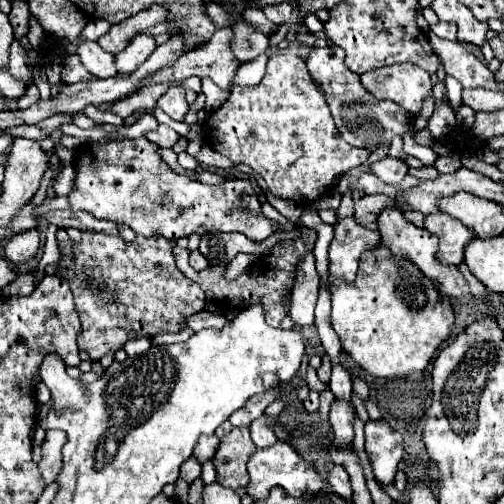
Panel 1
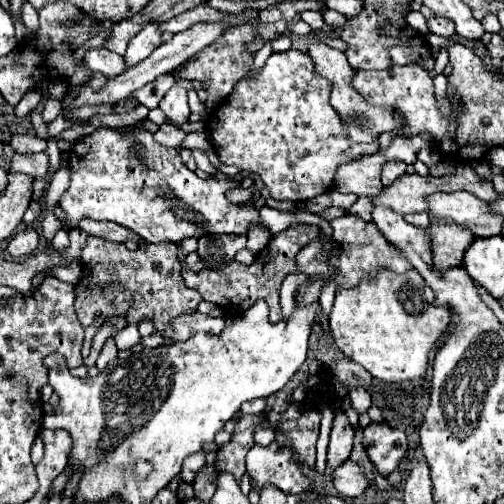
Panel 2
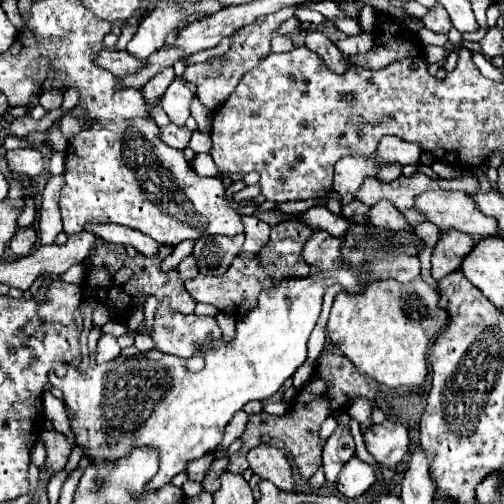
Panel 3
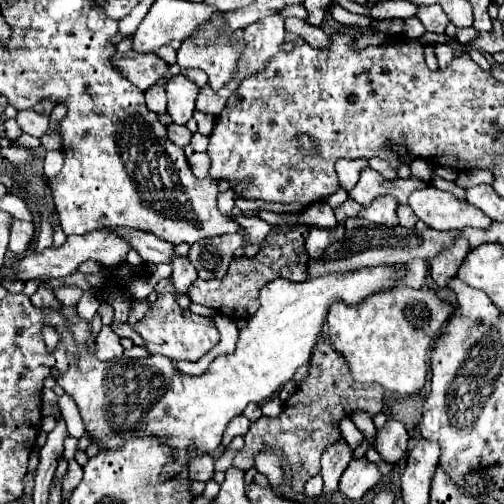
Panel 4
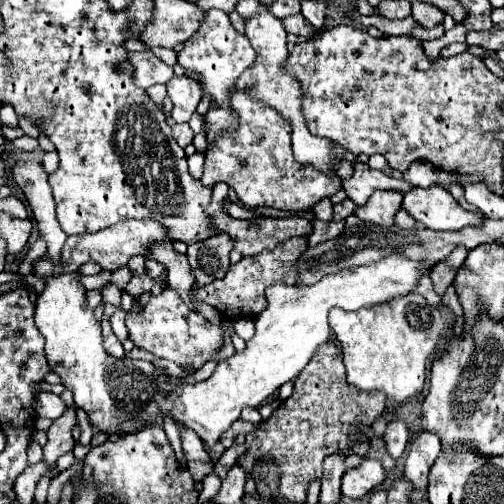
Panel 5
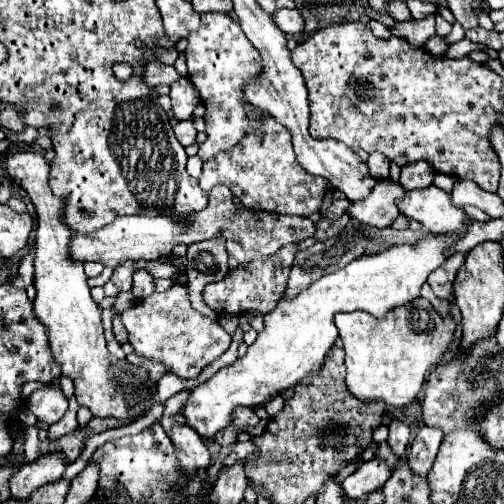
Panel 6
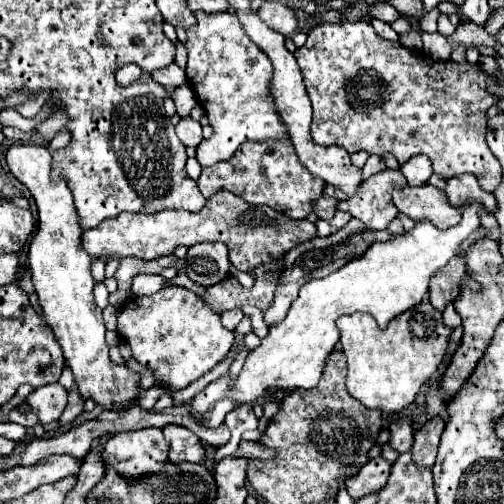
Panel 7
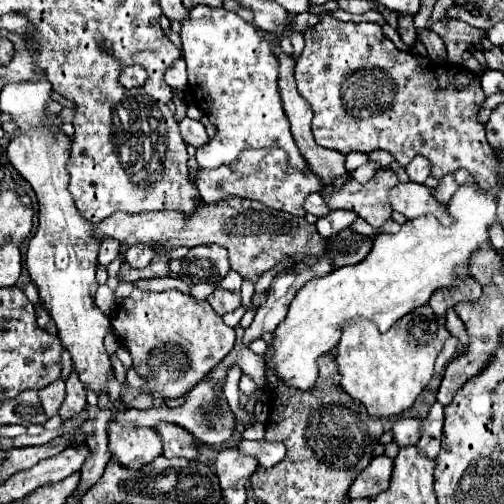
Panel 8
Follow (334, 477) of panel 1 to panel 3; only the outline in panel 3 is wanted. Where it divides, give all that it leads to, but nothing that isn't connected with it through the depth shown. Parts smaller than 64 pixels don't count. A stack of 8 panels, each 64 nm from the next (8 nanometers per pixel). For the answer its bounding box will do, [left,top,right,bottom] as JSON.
[336,458,376,498]

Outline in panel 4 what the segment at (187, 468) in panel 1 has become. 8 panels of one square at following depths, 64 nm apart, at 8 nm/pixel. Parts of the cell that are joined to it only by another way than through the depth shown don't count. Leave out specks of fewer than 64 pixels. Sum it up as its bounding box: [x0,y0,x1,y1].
[188,450,214,482]

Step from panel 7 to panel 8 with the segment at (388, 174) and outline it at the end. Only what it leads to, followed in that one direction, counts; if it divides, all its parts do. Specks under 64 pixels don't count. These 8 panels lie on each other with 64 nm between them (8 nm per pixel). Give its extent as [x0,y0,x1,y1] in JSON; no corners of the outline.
[320,162,408,228]

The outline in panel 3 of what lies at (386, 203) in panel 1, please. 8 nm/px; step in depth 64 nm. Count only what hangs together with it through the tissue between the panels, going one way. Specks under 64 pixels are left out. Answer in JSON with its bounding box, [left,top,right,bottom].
[342,200,368,220]

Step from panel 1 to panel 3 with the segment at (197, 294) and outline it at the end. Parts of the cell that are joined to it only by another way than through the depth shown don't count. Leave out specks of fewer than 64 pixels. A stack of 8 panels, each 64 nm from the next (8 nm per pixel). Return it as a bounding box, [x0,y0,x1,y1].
[80,244,196,320]

